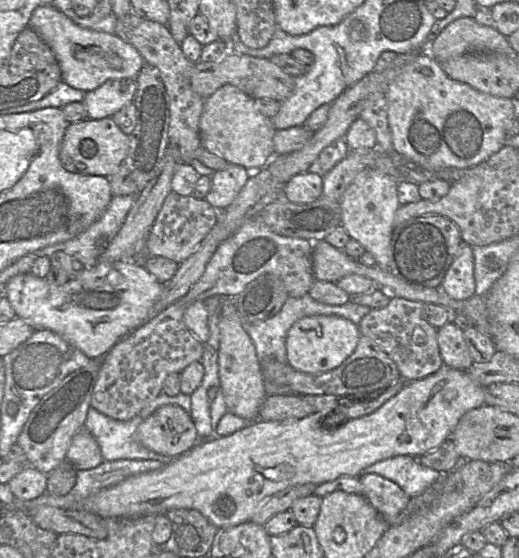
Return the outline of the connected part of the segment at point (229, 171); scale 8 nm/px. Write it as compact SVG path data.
M232 164L224 170L214 172L206 202L218 211L225 210L246 185L253 172Z

